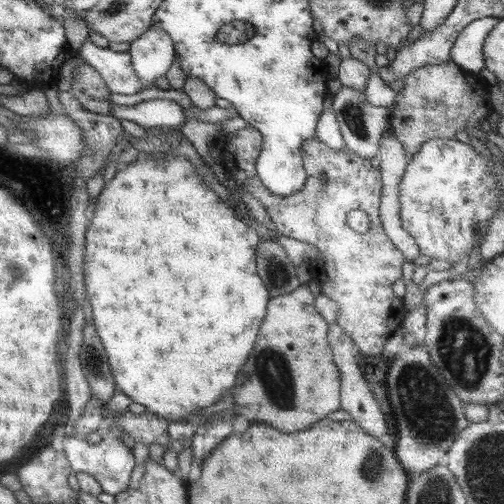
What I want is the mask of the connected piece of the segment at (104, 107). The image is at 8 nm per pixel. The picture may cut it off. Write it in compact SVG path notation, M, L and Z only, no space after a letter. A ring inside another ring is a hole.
M88 63L80 65L74 75L74 83L69 90L86 110L94 114L110 115L111 102L108 100L111 90L107 88L102 75Z

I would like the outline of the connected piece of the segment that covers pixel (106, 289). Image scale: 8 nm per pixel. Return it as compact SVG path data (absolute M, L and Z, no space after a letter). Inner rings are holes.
M166 155L164 158L154 159L147 156L141 156L141 159L131 162L126 169L119 170L116 172L116 176L112 178L112 180L108 180L108 184L104 186L104 190L100 192L100 196L96 198L96 204L94 204L94 218L92 218L92 226L88 228L88 232L86 232L86 256L84 256L84 278L86 278L86 286L90 288L90 294L92 296L88 296L88 298L94 298L94 300L90 300L90 308L92 308L92 320L94 320L94 326L96 326L96 332L98 332L98 336L100 336L100 340L106 348L106 352L108 352L108 362L111 368L111 373L113 374L115 385L118 389L120 389L127 397L132 399L132 402L143 405L146 410L153 412L158 417L165 418L169 420L169 422L184 420L188 414L194 413L198 409L204 409L210 406L213 406L215 403L219 402L219 398L221 397L222 392L224 390L230 390L230 388L236 386L236 381L238 376L238 372L242 370L242 366L248 360L252 349L254 348L255 340L257 339L257 334L262 324L263 318L265 317L267 311L268 301L271 299L269 295L268 289L264 284L264 281L260 278L257 273L256 266L256 247L261 243L262 240L265 240L264 237L260 236L258 230L256 228L249 226L241 220L236 215L236 212L230 208L228 202L224 201L222 197L219 196L218 193L214 192L210 186L206 186L206 182L202 180L198 176L197 170L195 166L189 161L186 156L172 156Z

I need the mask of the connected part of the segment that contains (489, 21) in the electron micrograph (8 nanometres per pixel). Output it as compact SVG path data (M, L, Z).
M479 18L462 30L451 48L451 59L464 70L480 73L485 67L483 42L499 18Z

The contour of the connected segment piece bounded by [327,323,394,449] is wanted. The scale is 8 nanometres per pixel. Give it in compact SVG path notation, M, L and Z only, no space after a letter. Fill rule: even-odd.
M330 323L327 339L330 348L333 350L333 361L340 371L341 382L341 409L350 413L351 420L357 422L368 434L374 438L382 440L387 447L392 449L394 442L388 438L388 426L386 426L386 414L382 412L376 398L370 388L364 375L360 371L362 358L356 351L354 341L349 338L348 333L338 324Z

